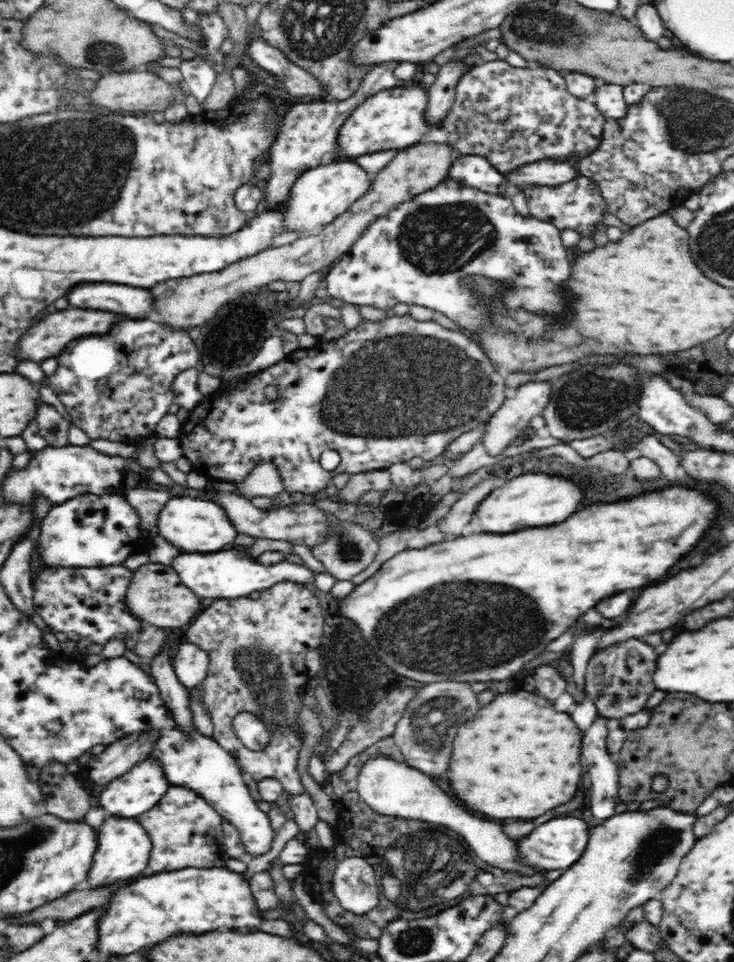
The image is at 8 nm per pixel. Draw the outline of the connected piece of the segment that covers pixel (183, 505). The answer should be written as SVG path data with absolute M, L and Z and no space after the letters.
M200 497L198 500L196 498L172 498L158 513L158 528L160 528L162 537L185 553L212 554L235 548L235 538L240 534L235 531L231 520L227 518L226 511L214 501L208 502L208 498L205 497Z

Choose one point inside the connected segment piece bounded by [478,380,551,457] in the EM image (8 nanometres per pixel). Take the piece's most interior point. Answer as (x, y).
(520, 405)

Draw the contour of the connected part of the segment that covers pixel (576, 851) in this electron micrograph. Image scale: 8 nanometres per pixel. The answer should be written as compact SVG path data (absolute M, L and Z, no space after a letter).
M556 818L535 827L525 837L512 839L516 853L524 866L545 868L545 870L569 869L570 865L578 862L589 841L588 823L580 818Z

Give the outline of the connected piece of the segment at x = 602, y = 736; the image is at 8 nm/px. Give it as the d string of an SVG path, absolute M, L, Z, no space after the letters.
M604 719L596 721L590 730L584 732L582 740L582 756L588 766L592 792L589 810L594 818L608 820L616 815L619 798L619 766L608 752L607 736Z

